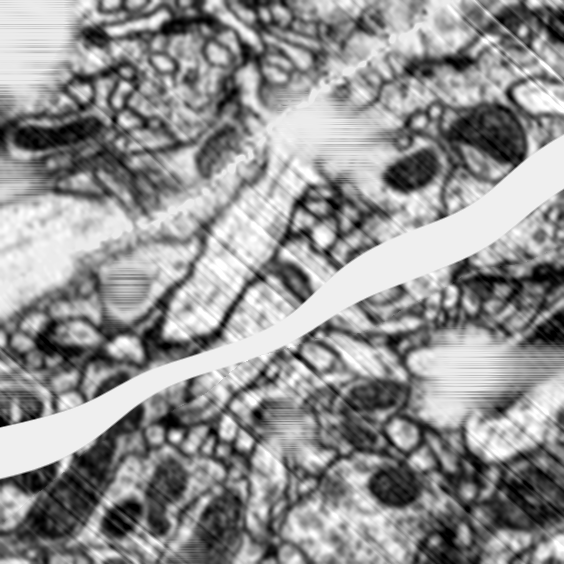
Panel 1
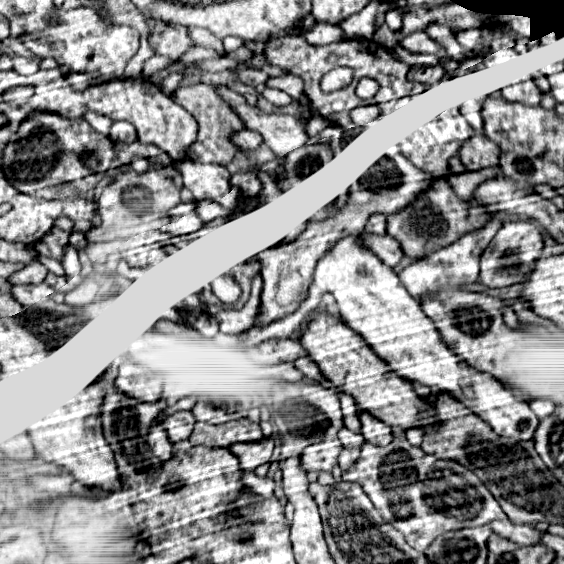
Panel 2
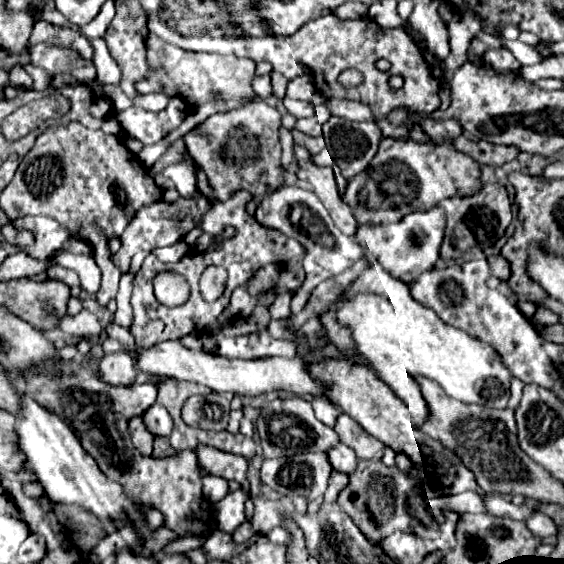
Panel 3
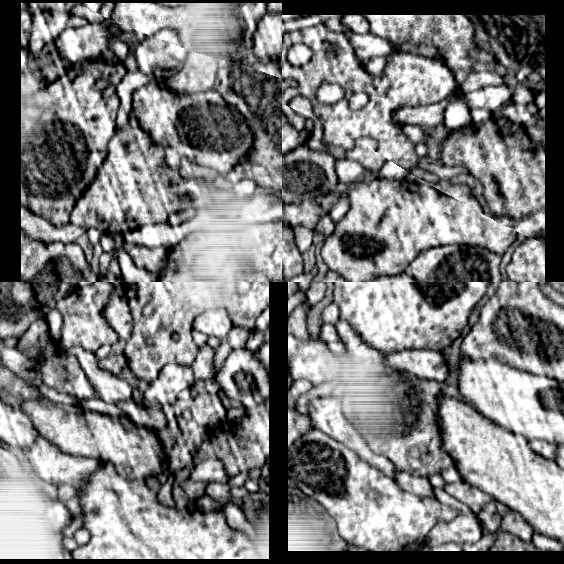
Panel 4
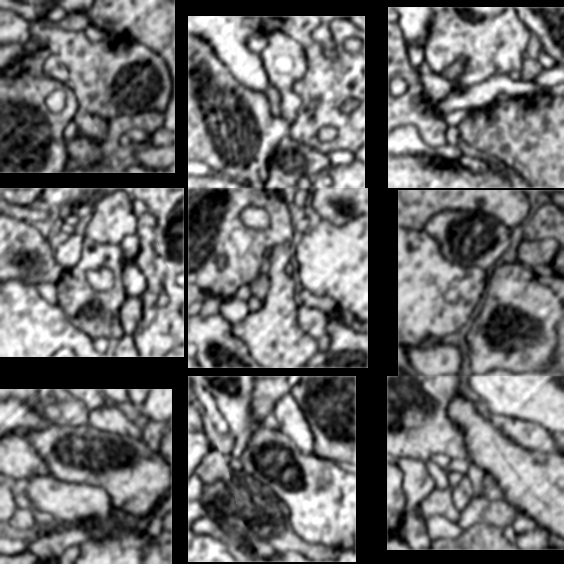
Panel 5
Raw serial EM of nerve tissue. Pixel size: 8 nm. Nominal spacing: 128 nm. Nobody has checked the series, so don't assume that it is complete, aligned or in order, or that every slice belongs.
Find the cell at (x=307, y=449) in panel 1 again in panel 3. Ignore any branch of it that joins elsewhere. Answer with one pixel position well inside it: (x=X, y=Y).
(x=231, y=467)

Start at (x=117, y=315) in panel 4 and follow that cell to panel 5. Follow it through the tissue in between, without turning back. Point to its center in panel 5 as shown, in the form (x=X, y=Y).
(x=132, y=313)

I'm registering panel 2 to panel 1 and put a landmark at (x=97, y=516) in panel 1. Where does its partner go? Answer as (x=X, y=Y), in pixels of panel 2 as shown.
(x=478, y=490)

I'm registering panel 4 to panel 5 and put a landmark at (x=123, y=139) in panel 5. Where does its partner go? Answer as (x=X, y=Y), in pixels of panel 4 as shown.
(x=180, y=178)

